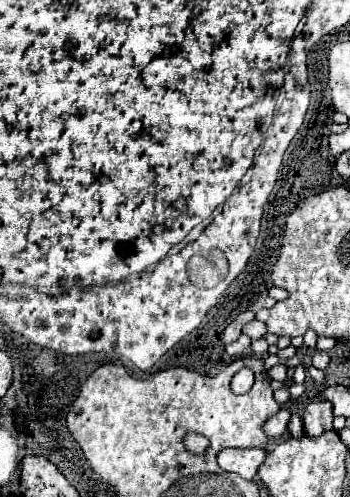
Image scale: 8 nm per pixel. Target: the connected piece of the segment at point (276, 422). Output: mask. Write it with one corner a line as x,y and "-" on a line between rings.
282,408
276,416
272,416
268,420
268,424
264,426
264,434
268,438
280,438
284,432
286,432
286,424
290,420
290,410
288,408

